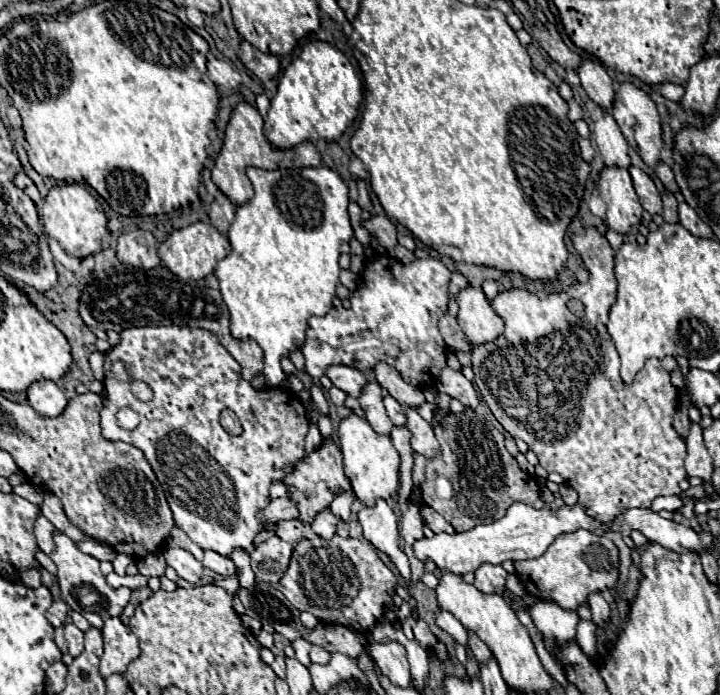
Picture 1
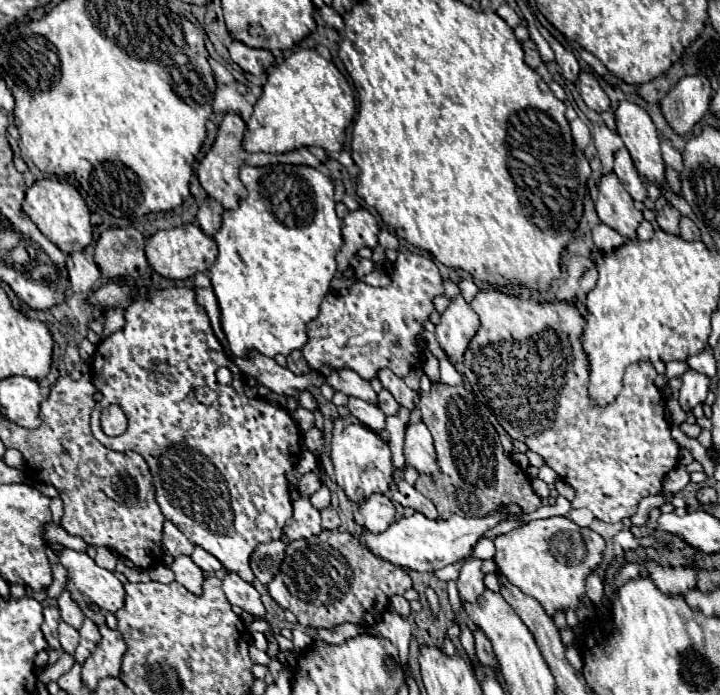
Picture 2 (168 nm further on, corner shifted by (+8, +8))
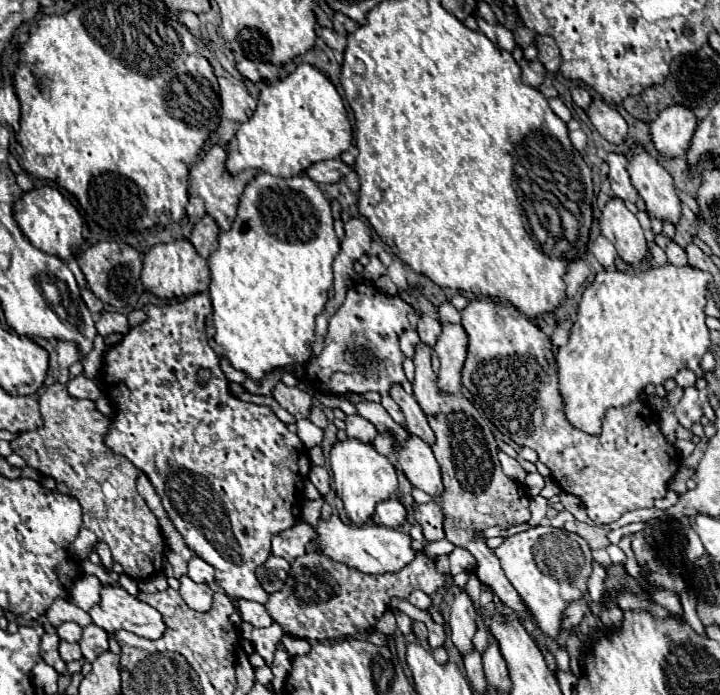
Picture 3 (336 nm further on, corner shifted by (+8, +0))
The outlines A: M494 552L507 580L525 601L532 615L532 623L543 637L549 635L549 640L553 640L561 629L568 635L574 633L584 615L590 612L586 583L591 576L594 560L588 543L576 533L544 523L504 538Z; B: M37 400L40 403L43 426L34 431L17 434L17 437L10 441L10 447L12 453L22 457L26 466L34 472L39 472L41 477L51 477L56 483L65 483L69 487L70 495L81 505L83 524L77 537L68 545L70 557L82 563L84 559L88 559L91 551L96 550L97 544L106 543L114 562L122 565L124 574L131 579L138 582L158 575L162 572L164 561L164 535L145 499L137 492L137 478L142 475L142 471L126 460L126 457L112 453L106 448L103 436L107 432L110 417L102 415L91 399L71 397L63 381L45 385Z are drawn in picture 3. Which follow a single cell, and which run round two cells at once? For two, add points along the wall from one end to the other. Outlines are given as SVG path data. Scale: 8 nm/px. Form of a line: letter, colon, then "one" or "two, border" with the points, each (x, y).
A: two, border (586, 596), (584, 595), (572, 603), (563, 612), (560, 621), (561, 628)
B: one

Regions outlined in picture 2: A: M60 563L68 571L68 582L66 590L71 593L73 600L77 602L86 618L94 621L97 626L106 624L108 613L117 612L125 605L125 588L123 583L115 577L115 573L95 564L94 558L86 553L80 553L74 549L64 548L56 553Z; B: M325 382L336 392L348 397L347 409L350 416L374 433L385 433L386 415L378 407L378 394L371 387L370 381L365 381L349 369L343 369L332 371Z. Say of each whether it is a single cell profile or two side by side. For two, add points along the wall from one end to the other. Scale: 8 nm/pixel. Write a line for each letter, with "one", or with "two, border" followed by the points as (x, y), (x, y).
A: one
B: two, border (348, 398), (354, 396), (371, 401), (377, 405)

